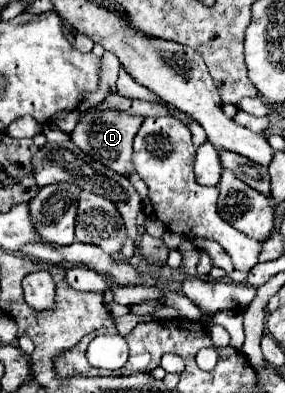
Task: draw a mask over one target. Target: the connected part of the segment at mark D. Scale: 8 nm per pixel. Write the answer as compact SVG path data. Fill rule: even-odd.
M87 109L75 131L71 133L71 141L81 147L81 151L87 151L93 159L99 159L99 163L111 167L113 171L119 171L121 175L127 175L133 171L131 167L131 153L133 153L133 137L137 135L139 127L143 123L143 117L137 115L127 115L117 109Z

